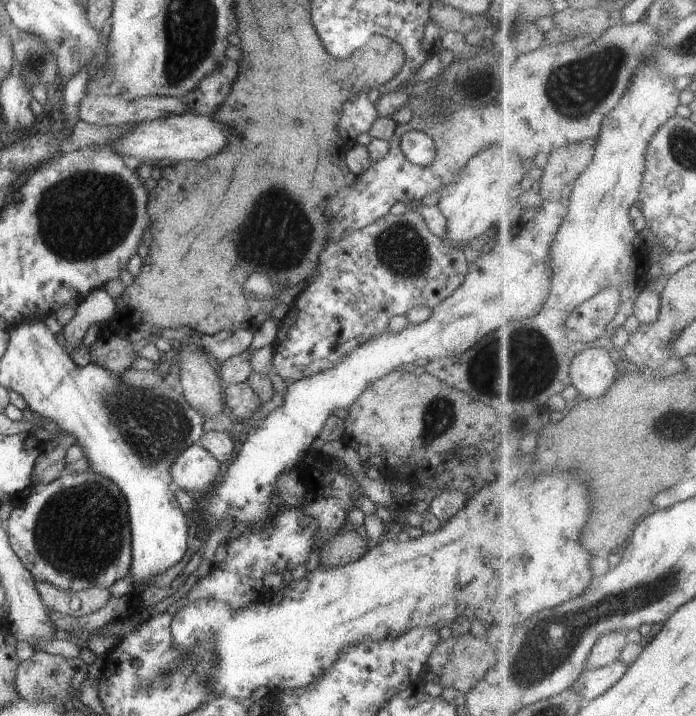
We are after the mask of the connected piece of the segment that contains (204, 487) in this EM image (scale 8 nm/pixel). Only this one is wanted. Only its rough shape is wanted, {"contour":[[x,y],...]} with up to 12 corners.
{"contour":[[197,443],[169,469],[171,488],[206,496],[223,471]]}

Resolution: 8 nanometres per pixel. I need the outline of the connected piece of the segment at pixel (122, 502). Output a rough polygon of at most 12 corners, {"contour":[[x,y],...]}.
{"contour":[[91,467],[10,498],[35,583],[129,573],[127,501]]}

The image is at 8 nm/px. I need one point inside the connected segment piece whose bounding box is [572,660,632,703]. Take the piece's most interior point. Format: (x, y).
(594, 683)

